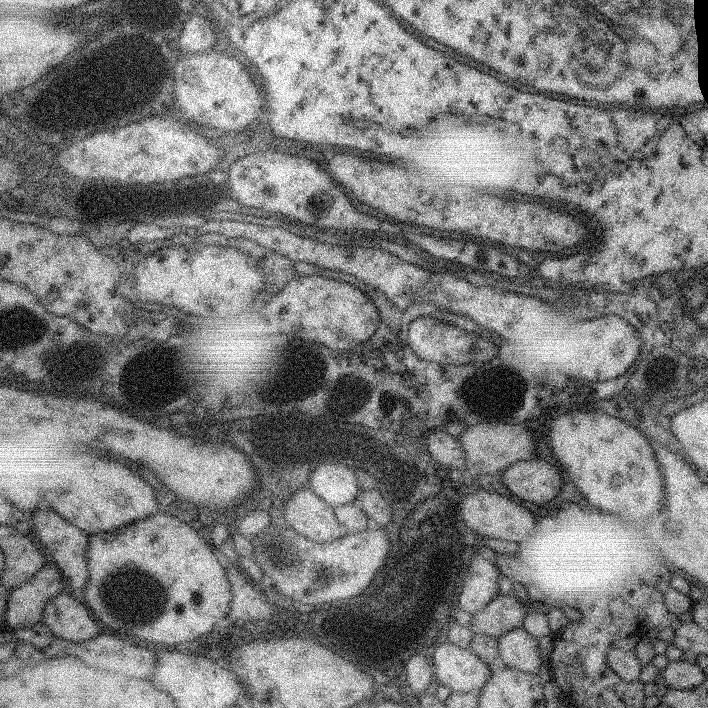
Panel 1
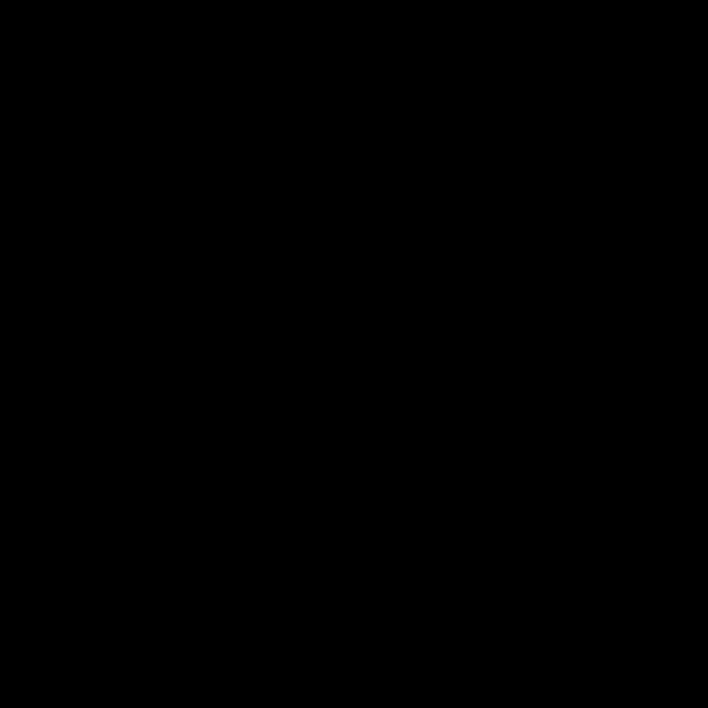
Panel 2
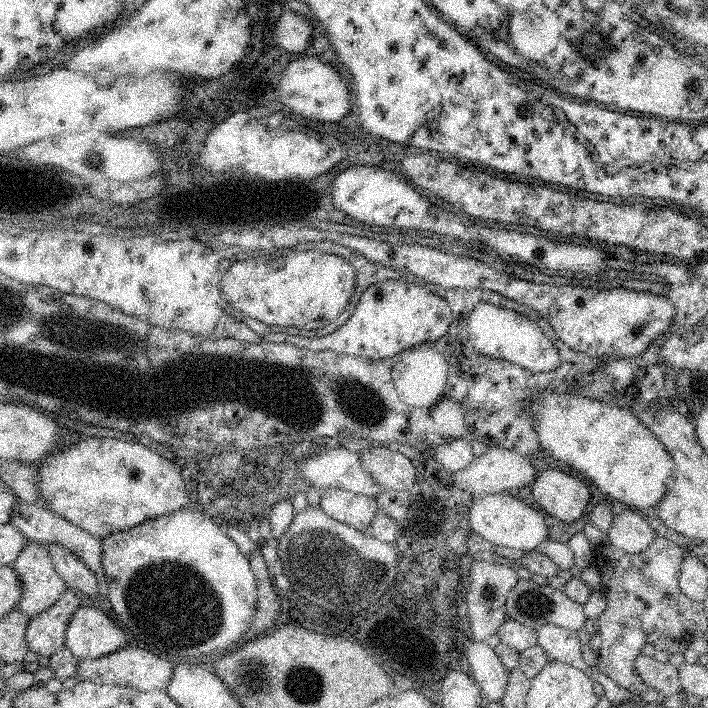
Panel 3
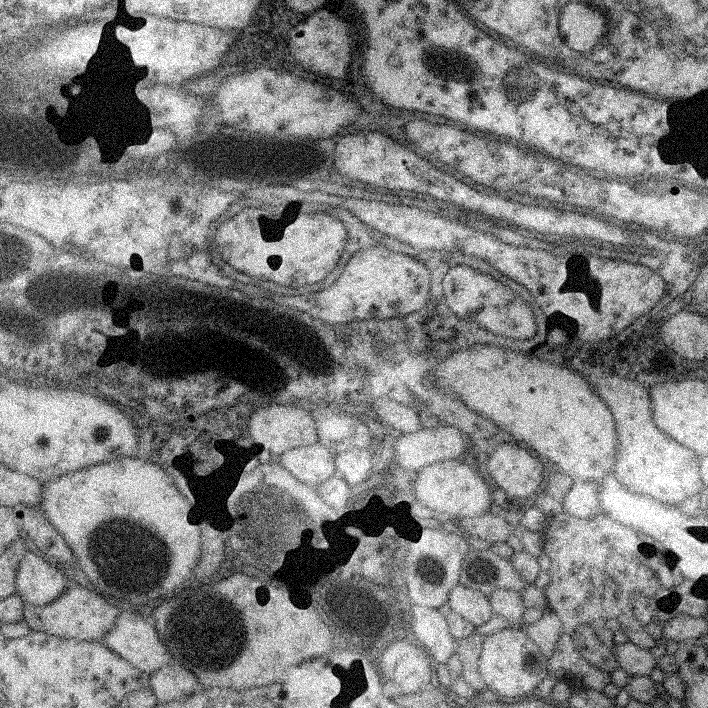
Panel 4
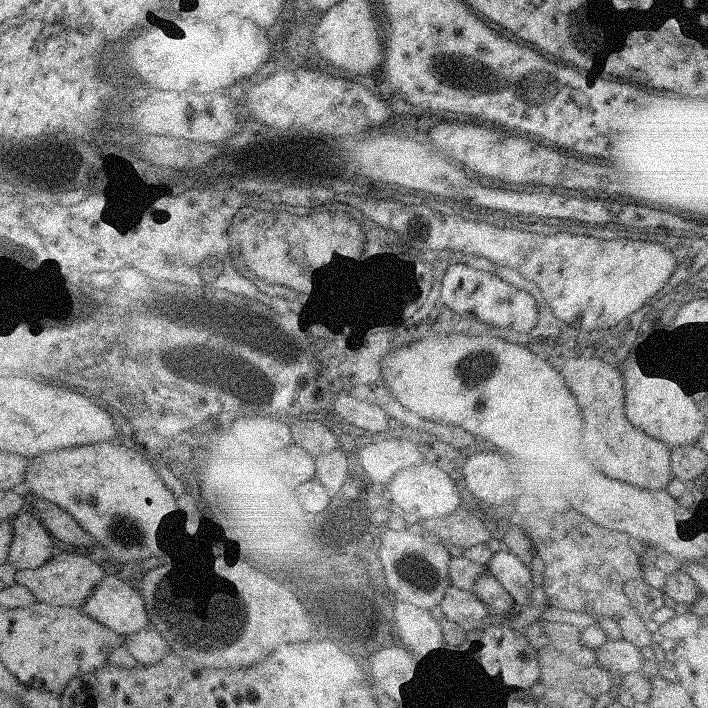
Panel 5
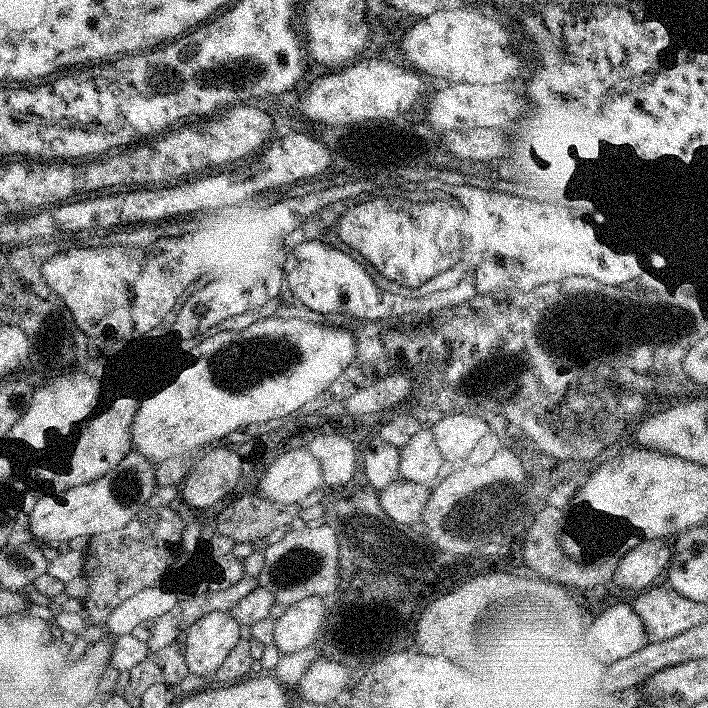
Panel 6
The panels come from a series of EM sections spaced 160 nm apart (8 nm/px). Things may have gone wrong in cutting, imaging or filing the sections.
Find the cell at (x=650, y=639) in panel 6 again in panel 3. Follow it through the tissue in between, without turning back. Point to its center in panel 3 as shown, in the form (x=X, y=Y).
(x=133, y=667)

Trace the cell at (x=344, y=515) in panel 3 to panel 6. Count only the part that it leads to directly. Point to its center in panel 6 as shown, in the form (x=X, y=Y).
(x=419, y=460)

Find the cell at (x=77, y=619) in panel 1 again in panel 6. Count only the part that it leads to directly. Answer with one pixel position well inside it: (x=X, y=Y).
(x=696, y=556)

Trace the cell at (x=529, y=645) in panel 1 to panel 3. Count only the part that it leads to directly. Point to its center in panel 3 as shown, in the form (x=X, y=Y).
(x=560, y=644)

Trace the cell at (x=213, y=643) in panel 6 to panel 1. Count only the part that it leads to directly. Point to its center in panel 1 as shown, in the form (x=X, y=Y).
(x=514, y=701)

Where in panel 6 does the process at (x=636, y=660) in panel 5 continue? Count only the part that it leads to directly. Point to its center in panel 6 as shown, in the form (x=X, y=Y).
(x=127, y=652)

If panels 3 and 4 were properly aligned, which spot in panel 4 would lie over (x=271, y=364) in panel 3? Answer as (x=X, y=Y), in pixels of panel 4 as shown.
(x=245, y=321)

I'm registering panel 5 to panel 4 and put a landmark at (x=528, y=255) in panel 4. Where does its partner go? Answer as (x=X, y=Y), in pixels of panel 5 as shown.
(x=533, y=250)

